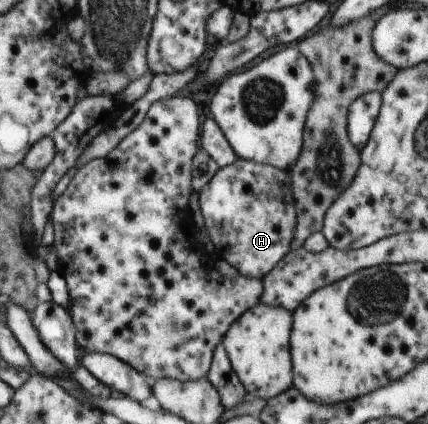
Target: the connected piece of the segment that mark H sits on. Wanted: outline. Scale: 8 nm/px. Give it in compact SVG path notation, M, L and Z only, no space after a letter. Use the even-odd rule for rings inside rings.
M237 158L234 164L219 168L218 172L214 175L214 178L212 178L212 180L210 180L210 182L199 191L198 195L200 210L202 216L204 216L205 228L214 245L214 255L219 258L222 256L222 259L226 260L228 264L231 264L236 270L238 270L240 276L263 279L266 274L272 272L272 270L276 268L276 266L293 250L293 240L297 228L297 206L296 199L293 197L292 176L287 171L280 170L275 166Z

